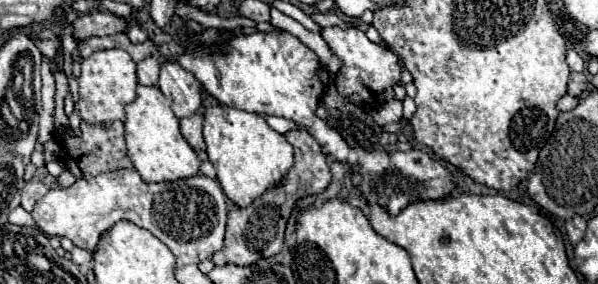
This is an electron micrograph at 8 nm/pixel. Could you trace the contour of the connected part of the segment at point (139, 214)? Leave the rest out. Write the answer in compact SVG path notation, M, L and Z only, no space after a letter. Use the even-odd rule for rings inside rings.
M134 168L106 172L90 180L80 178L70 188L52 188L32 210L32 218L46 236L66 236L74 246L90 252L98 244L102 230L108 230L114 222L130 220L162 240L176 256L178 266L198 264L222 248L226 214L226 196L216 180L194 174L174 182L148 184Z

